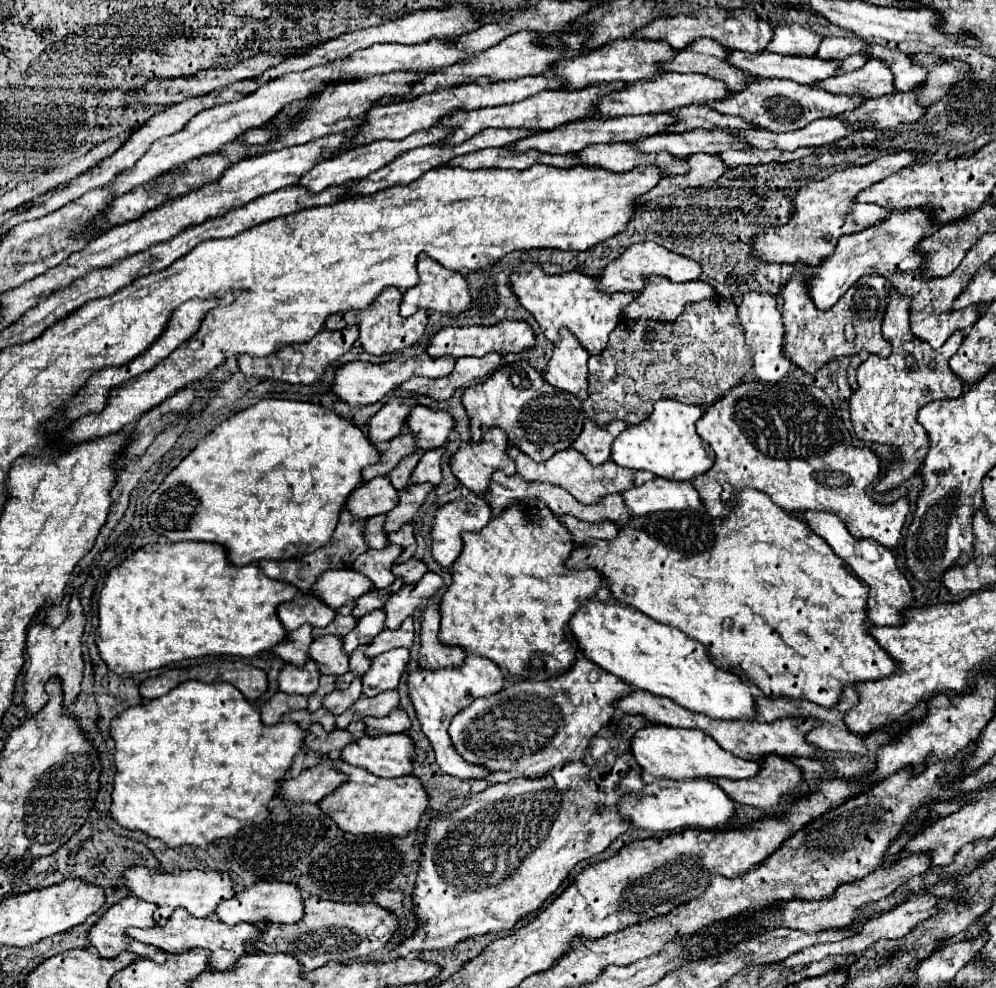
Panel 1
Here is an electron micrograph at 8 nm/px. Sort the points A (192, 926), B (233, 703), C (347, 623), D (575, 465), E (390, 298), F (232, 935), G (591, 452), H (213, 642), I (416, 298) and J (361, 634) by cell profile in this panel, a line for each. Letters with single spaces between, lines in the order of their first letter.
A F
B
C
D
E
G
H
I
J

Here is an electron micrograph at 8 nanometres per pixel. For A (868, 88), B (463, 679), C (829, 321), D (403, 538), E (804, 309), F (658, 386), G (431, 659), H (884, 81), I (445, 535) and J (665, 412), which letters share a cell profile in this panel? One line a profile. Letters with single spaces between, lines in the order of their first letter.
A H
B
C E
D
F
G
I
J

